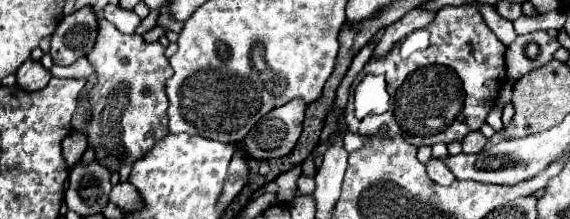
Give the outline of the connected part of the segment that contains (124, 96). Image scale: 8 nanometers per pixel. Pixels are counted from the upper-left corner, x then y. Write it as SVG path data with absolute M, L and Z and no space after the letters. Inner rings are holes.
M99 17L95 47L87 55L99 81L89 93L91 119L85 127L85 135L89 145L93 145L97 159L109 171L117 171L121 165L133 165L149 151L145 141L157 141L169 133L165 99L169 61L163 53L165 47L161 43L145 43L139 35L125 35L107 19Z

